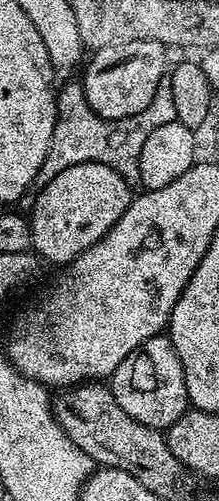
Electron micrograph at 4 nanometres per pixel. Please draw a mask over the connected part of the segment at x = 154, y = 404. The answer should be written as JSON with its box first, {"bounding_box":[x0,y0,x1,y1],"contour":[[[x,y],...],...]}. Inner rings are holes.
{"bounding_box":[109,334,189,428],"contour":[[[163,334],[141,342],[141,346],[137,346],[137,350],[133,350],[133,354],[129,354],[121,366],[117,366],[109,378],[109,387],[113,398],[117,398],[117,406],[121,406],[129,418],[137,418],[137,422],[150,428],[170,428],[189,408],[181,358],[177,358],[175,347]]]}

